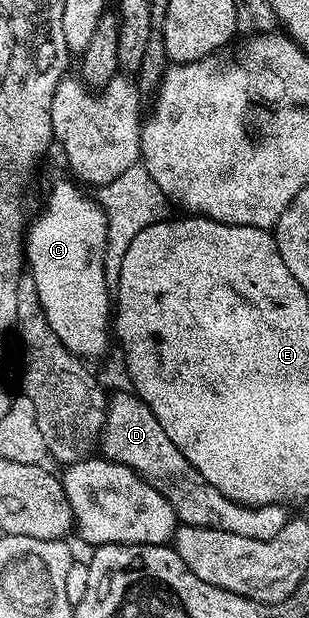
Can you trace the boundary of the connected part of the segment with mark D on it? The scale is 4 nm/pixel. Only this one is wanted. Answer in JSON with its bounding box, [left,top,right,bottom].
[100,390,288,541]

